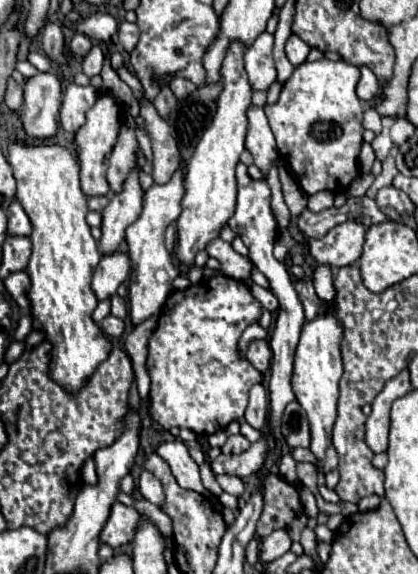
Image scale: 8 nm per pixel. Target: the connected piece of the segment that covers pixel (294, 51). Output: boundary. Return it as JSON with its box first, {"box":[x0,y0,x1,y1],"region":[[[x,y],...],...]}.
{"box":[285,34,311,66],"region":[[[291,34],[287,44],[285,44],[285,52],[287,52],[287,58],[291,60],[291,64],[299,66],[301,62],[307,60],[307,56],[311,52],[311,46],[307,42],[303,42],[297,34]]]}

